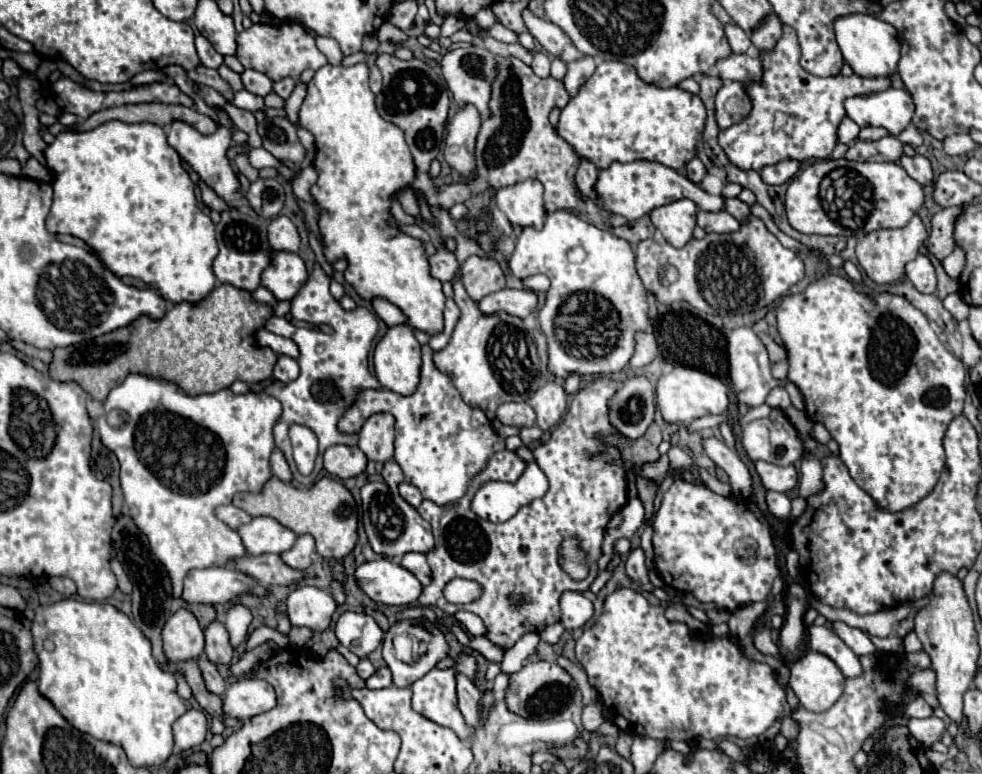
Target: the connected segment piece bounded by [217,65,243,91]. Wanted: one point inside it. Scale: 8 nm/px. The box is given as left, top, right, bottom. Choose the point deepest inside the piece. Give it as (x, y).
(231, 77)

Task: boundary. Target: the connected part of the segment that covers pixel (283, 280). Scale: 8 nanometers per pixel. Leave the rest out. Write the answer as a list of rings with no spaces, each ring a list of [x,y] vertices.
[[[273,251],[271,265],[261,275],[261,285],[269,289],[277,301],[293,299],[301,289],[301,283],[307,279],[305,263],[297,253],[291,251]]]

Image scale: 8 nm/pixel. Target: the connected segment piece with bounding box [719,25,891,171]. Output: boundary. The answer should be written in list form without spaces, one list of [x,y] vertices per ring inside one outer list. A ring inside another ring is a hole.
[[[783,27],[783,35],[777,41],[777,45],[769,51],[759,51],[759,61],[763,67],[763,75],[759,81],[747,81],[745,83],[745,91],[751,99],[751,113],[741,121],[735,123],[729,129],[723,129],[719,133],[719,145],[723,147],[723,151],[727,153],[727,157],[731,159],[733,165],[737,165],[739,169],[763,169],[765,165],[775,165],[781,159],[799,159],[799,161],[807,161],[807,159],[827,159],[833,151],[833,147],[837,145],[837,125],[839,121],[845,117],[845,109],[843,109],[843,101],[847,97],[853,95],[863,95],[863,93],[873,93],[873,91],[883,91],[891,87],[891,79],[889,77],[861,77],[861,75],[851,75],[851,77],[843,77],[843,75],[835,75],[835,77],[817,77],[809,71],[805,71],[799,65],[799,43],[797,43],[797,33],[791,27]],[[781,111],[787,115],[785,123],[777,123],[775,121],[775,113]]]

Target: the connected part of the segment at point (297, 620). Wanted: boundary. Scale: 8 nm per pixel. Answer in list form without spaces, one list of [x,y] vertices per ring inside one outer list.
[[[301,585],[289,593],[287,607],[291,625],[309,627],[311,631],[325,631],[331,625],[331,615],[337,603],[331,601],[329,605],[329,593],[319,587]]]

